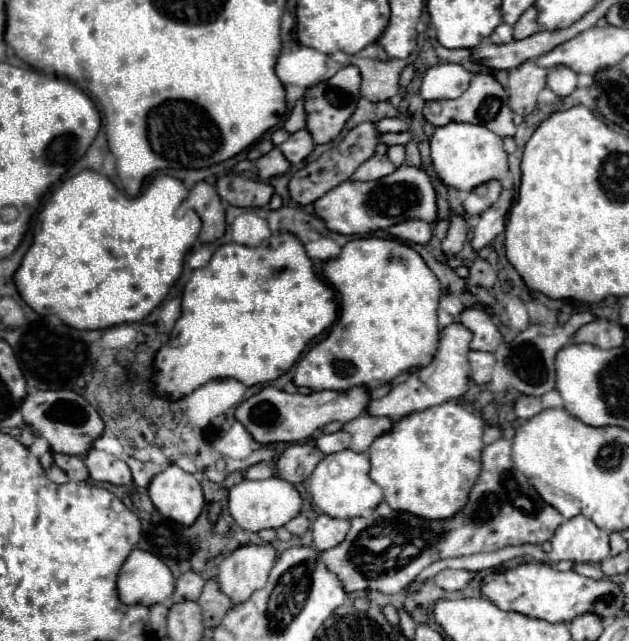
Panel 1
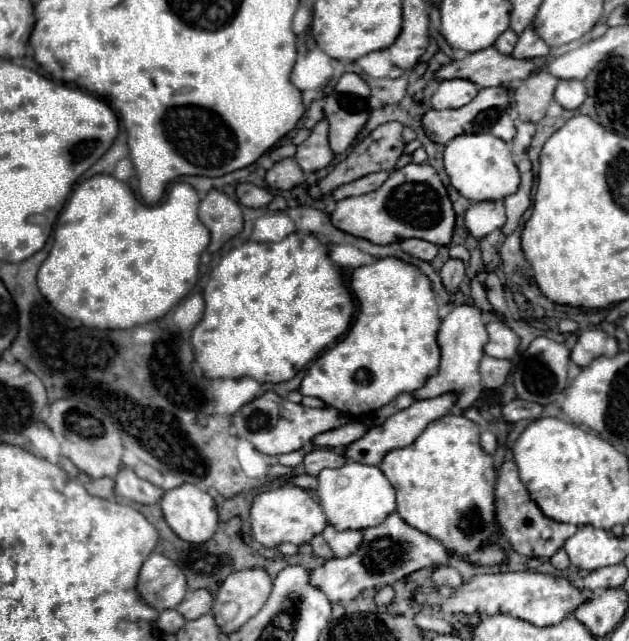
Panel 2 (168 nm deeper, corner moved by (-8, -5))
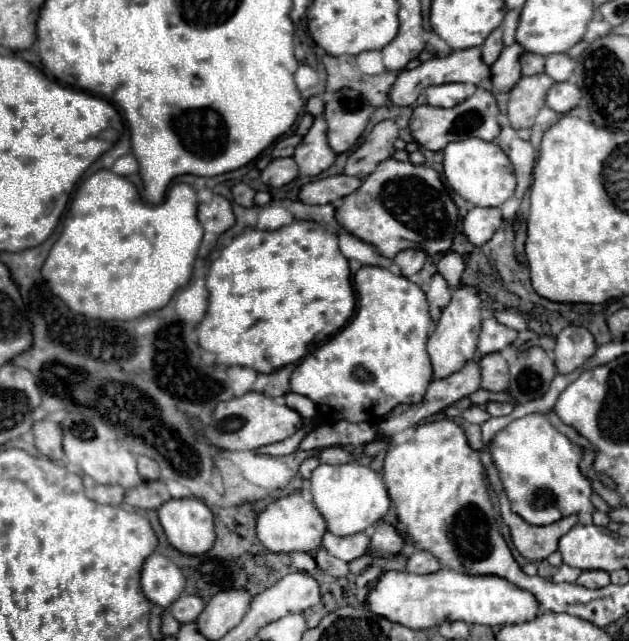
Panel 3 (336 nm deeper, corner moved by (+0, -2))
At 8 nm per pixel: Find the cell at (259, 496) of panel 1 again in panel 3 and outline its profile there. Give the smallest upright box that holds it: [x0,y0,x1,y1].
[257,492,327,554]

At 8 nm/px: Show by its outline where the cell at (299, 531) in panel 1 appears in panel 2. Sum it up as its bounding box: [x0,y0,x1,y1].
[311,535,333,559]

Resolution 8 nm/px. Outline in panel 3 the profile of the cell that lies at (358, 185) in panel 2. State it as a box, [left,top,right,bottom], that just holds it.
[299,174,361,204]

